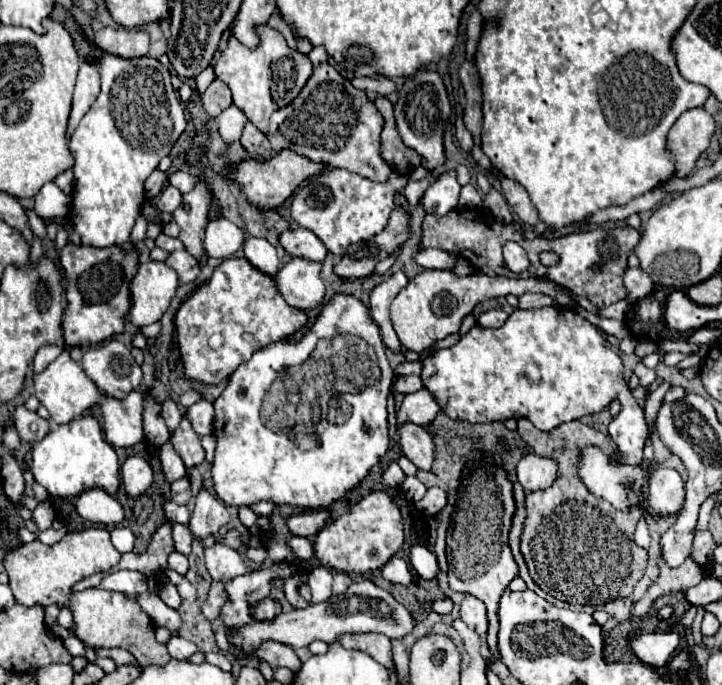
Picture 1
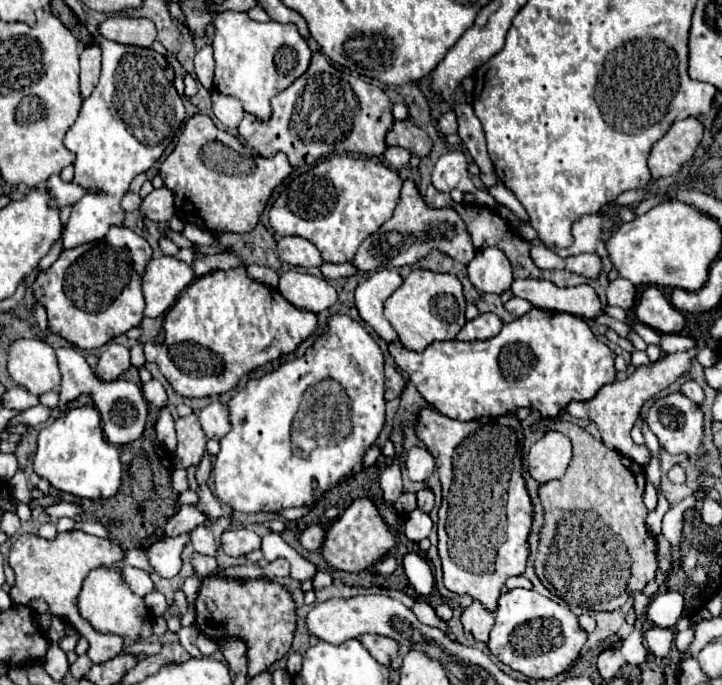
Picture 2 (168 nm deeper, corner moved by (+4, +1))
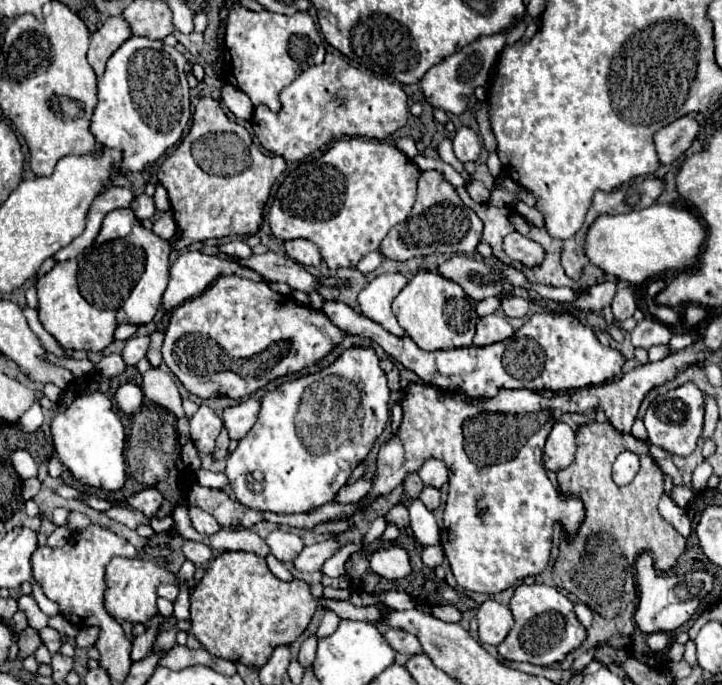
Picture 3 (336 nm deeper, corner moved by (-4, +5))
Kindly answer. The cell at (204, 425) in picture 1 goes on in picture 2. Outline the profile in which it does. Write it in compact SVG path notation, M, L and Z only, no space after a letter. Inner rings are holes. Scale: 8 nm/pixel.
M215 401L205 409L201 409L197 415L207 439L219 441L221 437L225 437L225 433L229 433L229 409L225 409L223 403Z

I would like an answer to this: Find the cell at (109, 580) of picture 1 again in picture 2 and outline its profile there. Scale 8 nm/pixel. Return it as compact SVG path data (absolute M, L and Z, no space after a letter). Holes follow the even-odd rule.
M125 565L123 567L123 577L125 577L127 585L131 587L131 591L137 593L137 595L141 595L141 597L145 597L147 593L155 591L155 585L153 585L151 577L145 571L141 571L141 569L135 569L131 565Z

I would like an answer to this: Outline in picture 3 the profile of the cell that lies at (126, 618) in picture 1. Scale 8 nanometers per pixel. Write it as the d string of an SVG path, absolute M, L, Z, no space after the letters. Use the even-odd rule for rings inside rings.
M113 557L105 569L105 611L119 623L147 623L157 615L157 585L169 581L177 583L175 575L159 567L157 563L149 559L125 559L125 557Z

